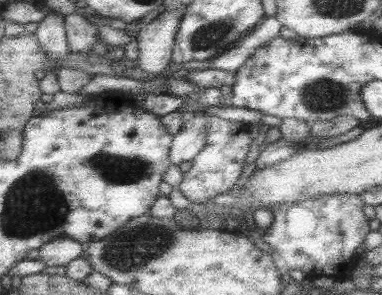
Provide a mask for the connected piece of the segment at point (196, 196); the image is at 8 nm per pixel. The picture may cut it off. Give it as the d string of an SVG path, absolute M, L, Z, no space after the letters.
M206 113L204 119L206 146L203 146L203 150L195 156L189 172L183 174L181 185L177 187L191 203L200 203L221 194L228 194L237 184L246 166L245 160L253 142L253 138L249 136L248 125L245 123L221 119Z

